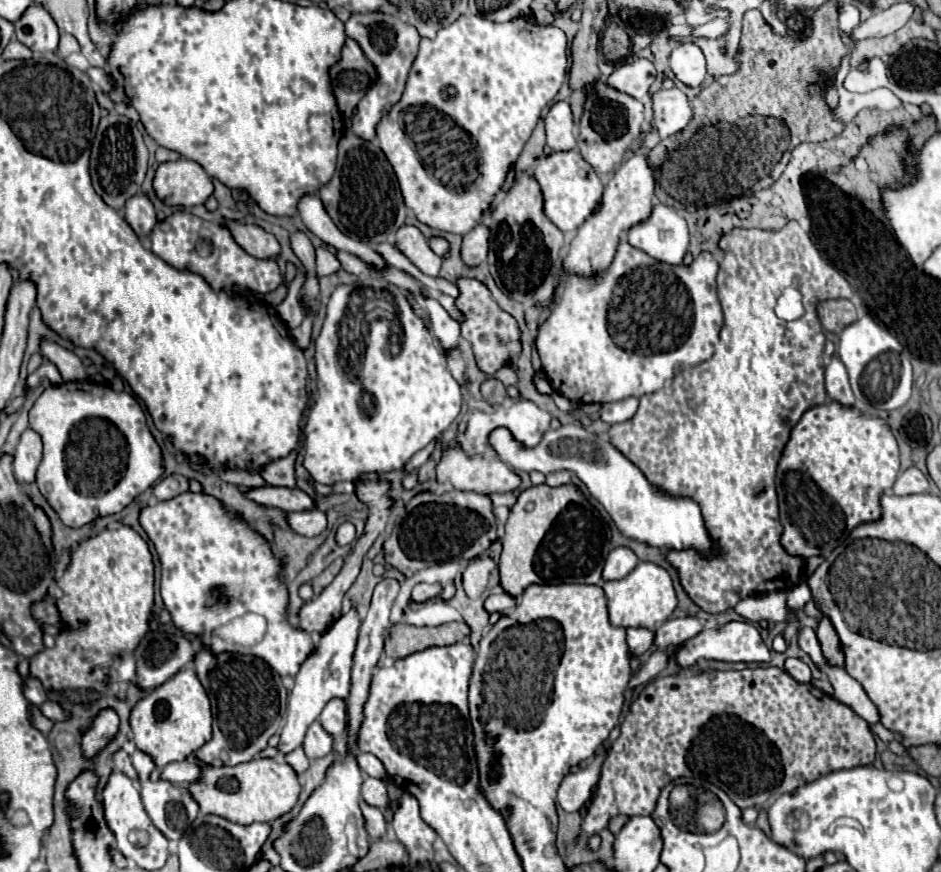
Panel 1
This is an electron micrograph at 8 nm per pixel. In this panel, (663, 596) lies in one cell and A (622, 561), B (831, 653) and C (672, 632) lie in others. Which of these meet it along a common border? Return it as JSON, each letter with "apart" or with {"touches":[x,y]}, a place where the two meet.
{"A":{"touches":[623,576]},"B":"apart","C":{"touches":[661,623]}}

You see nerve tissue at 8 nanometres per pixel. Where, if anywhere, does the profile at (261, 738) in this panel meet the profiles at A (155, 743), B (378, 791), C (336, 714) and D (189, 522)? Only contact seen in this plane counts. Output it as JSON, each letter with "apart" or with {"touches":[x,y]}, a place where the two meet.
{"A":{"touches":[210,708]},"B":"apart","C":"apart","D":{"touches":[247,654]}}

